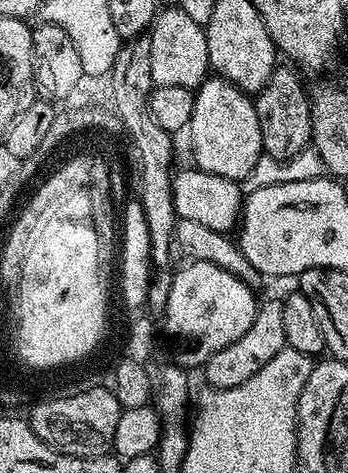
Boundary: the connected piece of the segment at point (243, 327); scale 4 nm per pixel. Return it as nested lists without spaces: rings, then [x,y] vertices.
[[[206,260],[186,262],[179,272],[173,273],[164,301],[166,332],[186,343],[188,363],[205,365],[210,356],[248,334],[258,317],[260,300],[254,297],[253,290],[244,281],[241,275],[234,275]]]

